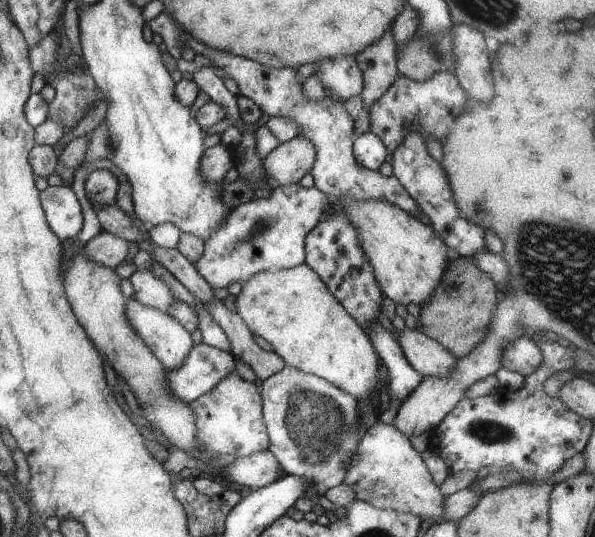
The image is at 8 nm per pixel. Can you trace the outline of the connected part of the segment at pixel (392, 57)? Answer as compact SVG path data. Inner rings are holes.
M393 23L382 39L355 55L364 74L365 82L365 87L360 93L365 109L355 125L356 137L370 132L369 109L400 76L397 70L397 45L392 33L392 26Z

